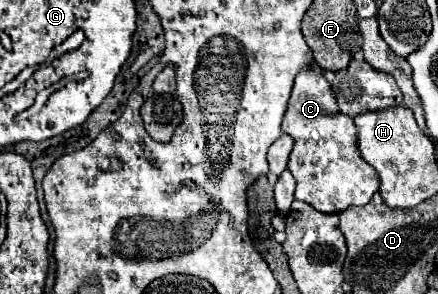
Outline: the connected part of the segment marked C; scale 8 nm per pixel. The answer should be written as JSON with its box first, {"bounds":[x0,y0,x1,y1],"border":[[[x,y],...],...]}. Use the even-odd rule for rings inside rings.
{"bounds":[281,66,379,214],"border":[[[313,66],[299,70],[295,76],[281,130],[295,140],[287,168],[297,180],[297,200],[311,204],[319,212],[339,214],[351,206],[365,206],[379,190],[379,176],[375,174],[375,168],[359,154],[353,120],[339,112],[331,84]]]}

